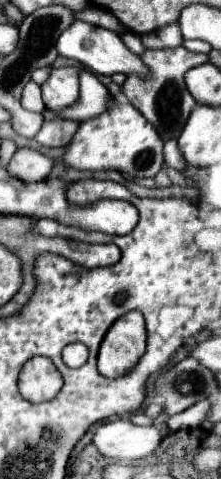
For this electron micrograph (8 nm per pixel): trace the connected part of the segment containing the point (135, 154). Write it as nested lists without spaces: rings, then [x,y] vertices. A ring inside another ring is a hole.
[[[113,99],[107,113],[81,121],[63,159],[73,169],[115,169],[129,173],[131,177],[155,177],[163,167],[163,141],[153,125],[131,103]]]

